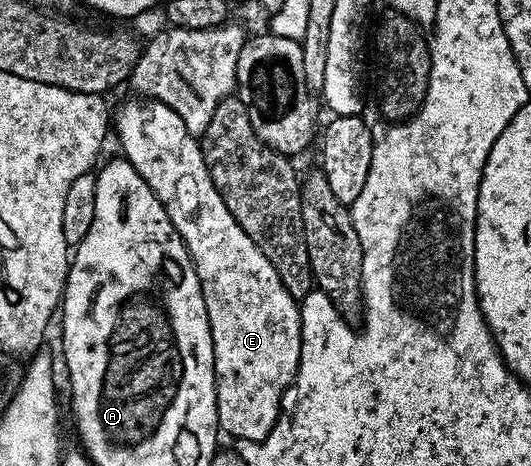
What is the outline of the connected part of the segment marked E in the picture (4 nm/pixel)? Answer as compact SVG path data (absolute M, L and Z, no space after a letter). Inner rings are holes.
M133 97L118 107L113 116L113 130L118 130L121 154L148 181L152 193L164 205L176 233L184 241L202 286L204 305L208 309L208 325L212 333L214 350L214 384L218 402L218 425L223 432L235 435L235 440L261 443L276 425L282 400L289 392L298 366L302 348L302 313L299 300L293 299L284 289L282 279L272 269L272 261L260 253L256 241L240 229L236 217L228 213L228 205L214 188L212 177L202 156L202 144L188 133L182 115L159 99Z

